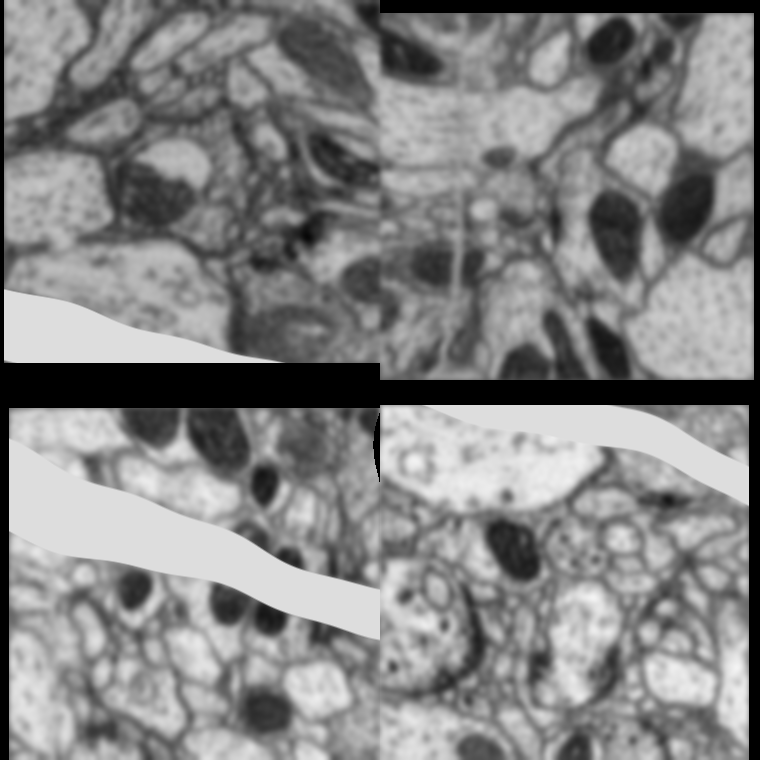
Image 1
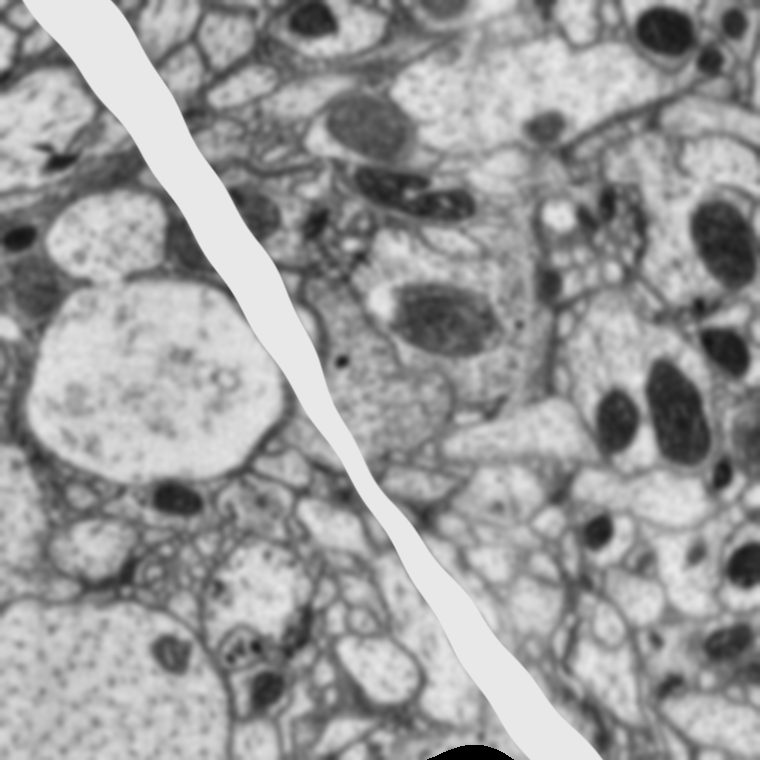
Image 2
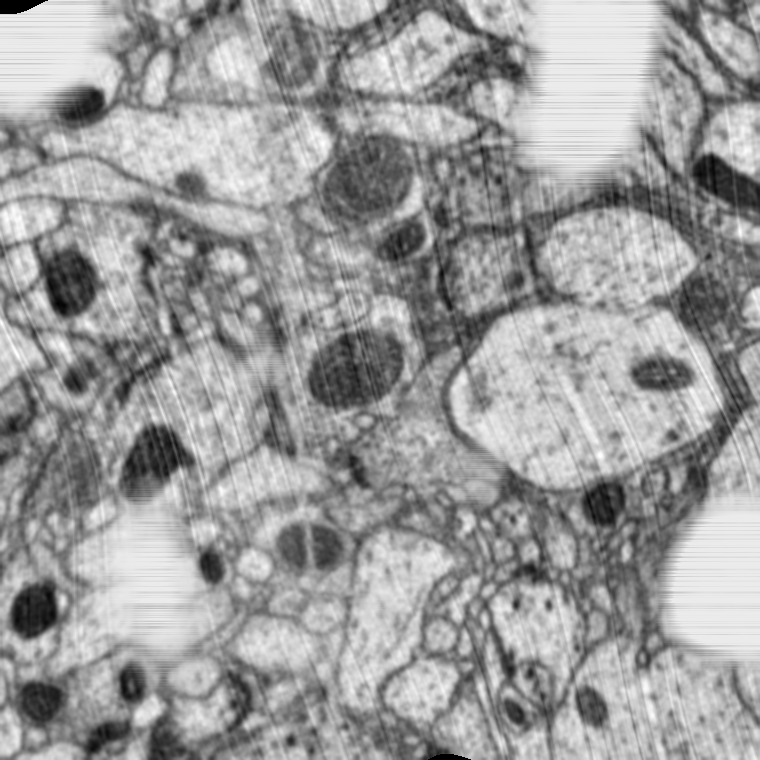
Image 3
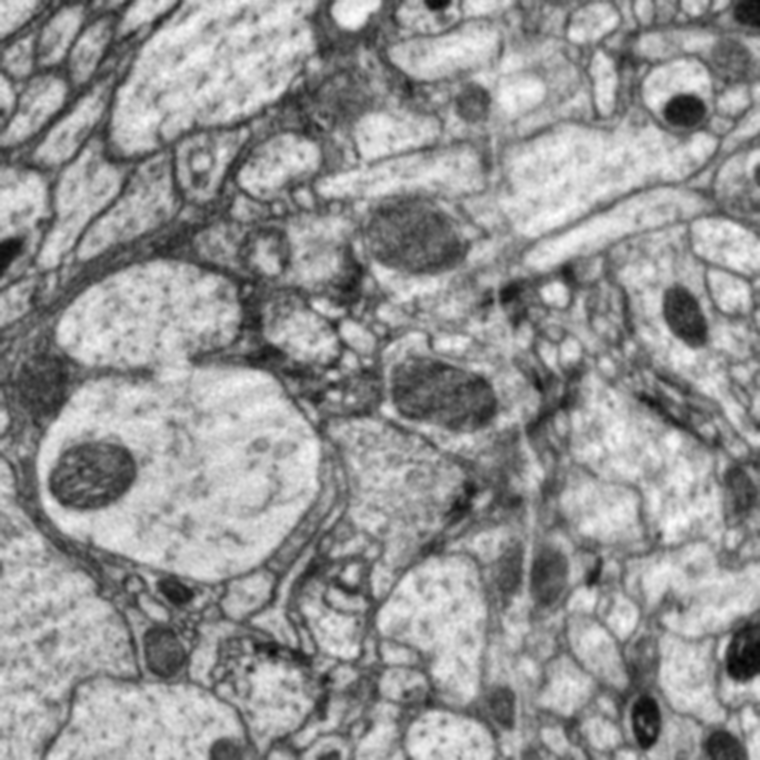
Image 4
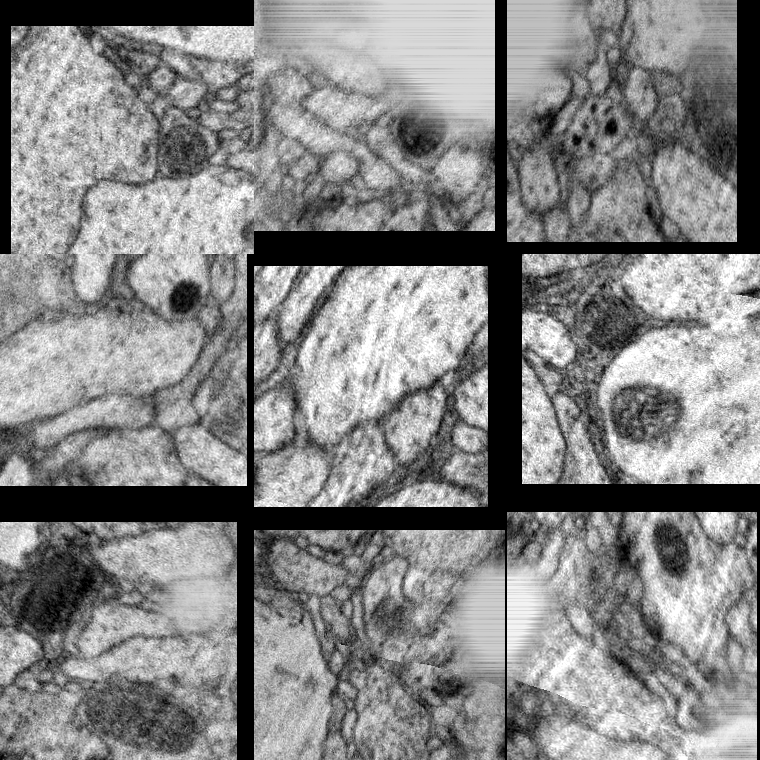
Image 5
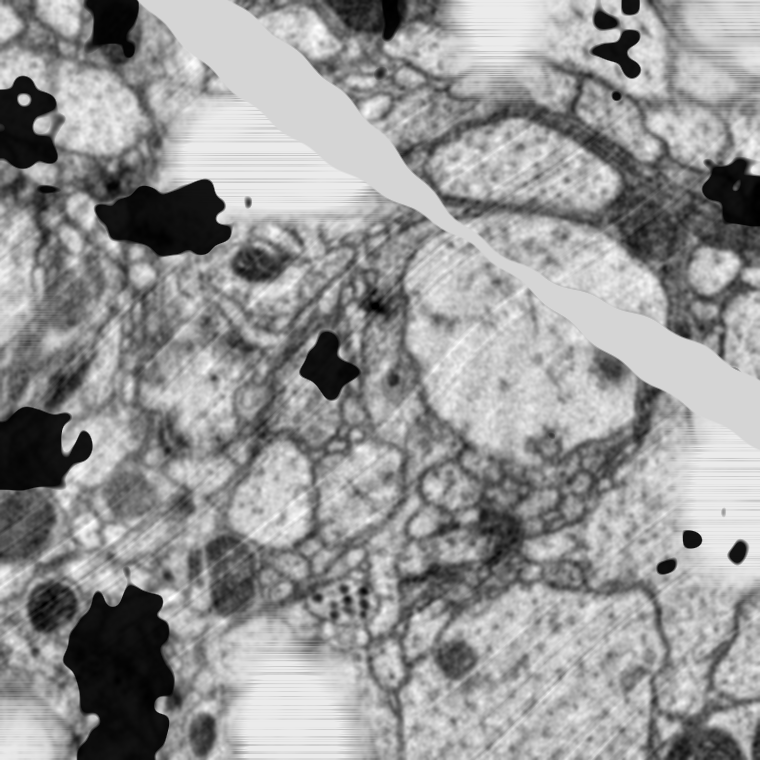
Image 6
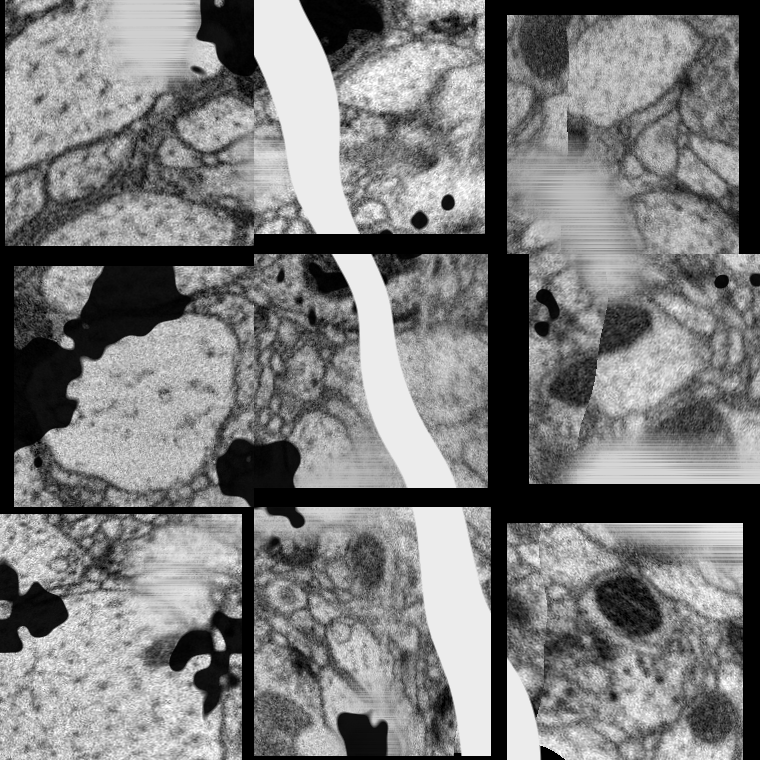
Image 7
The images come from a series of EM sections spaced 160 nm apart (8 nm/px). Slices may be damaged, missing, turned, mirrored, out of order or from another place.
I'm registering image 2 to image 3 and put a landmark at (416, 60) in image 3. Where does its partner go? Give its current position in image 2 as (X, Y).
(329, 38)

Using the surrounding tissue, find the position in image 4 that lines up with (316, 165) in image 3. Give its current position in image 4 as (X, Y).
(453, 208)

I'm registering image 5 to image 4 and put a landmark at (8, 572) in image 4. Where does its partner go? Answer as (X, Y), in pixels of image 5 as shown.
(23, 73)

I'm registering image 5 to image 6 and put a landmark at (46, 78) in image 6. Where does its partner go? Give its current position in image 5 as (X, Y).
(115, 331)

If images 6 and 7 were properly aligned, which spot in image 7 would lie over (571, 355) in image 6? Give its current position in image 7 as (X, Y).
(98, 422)

